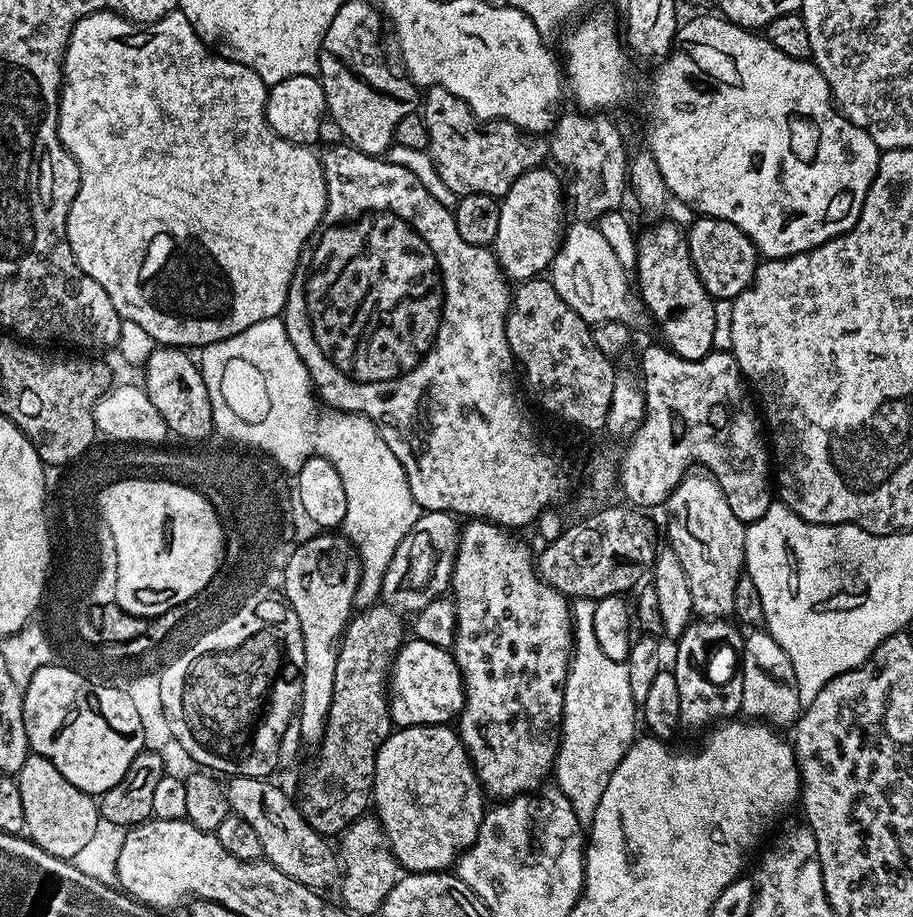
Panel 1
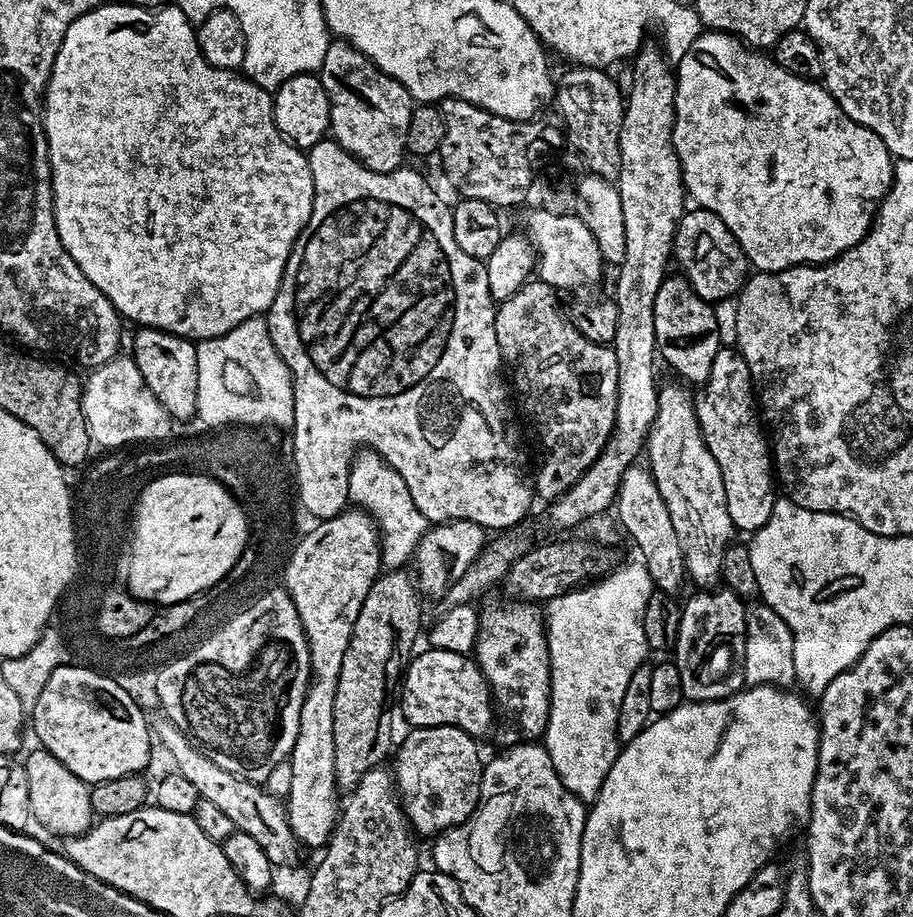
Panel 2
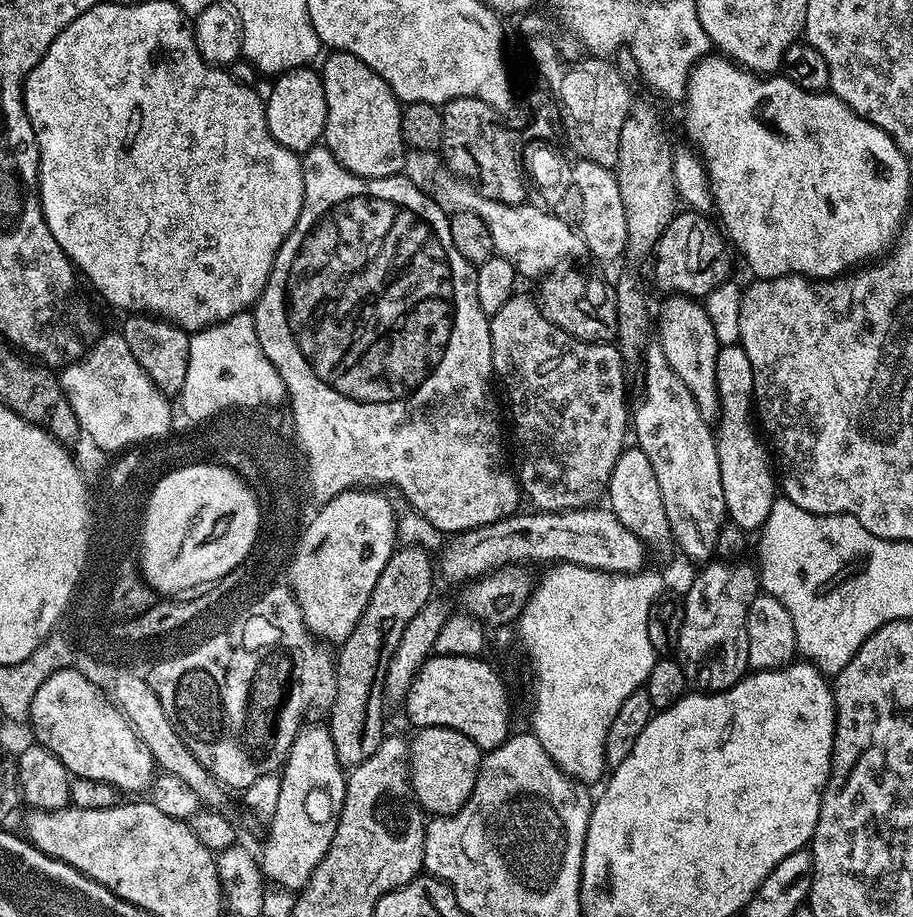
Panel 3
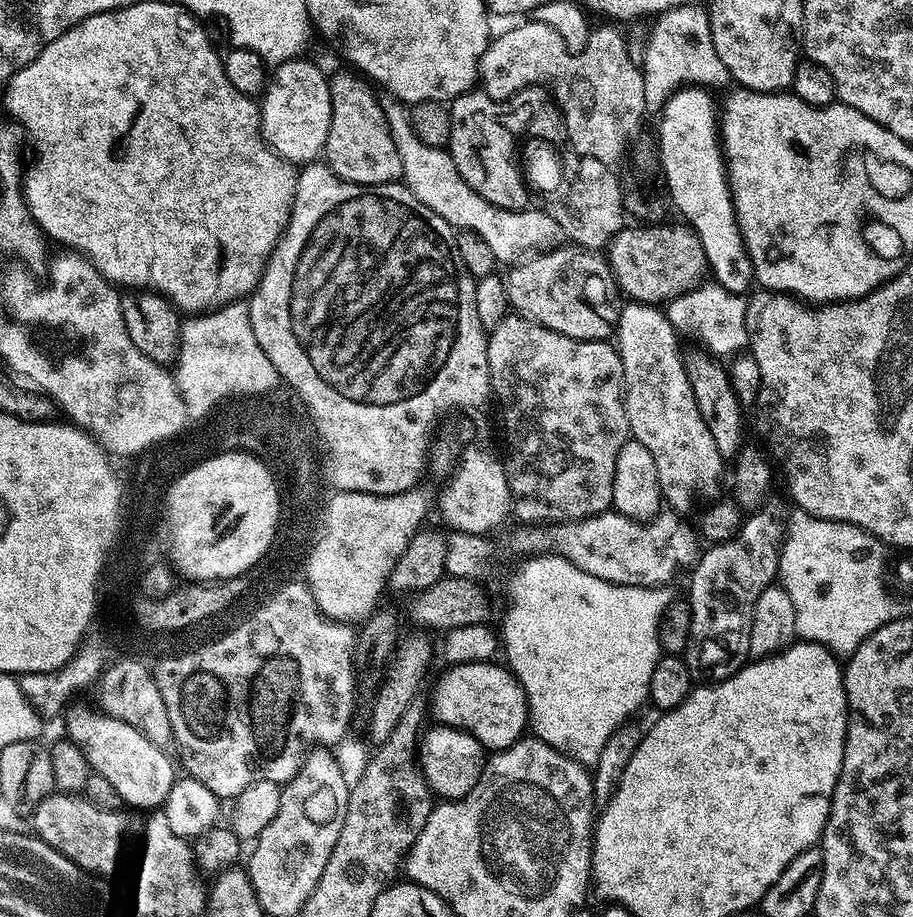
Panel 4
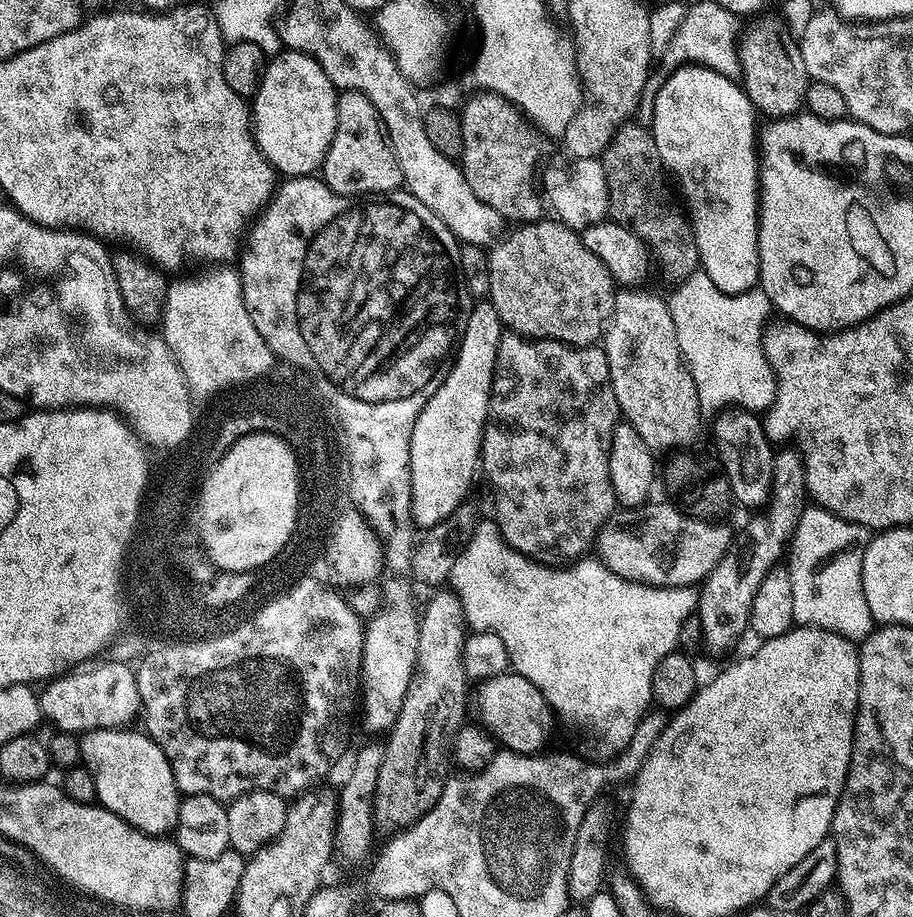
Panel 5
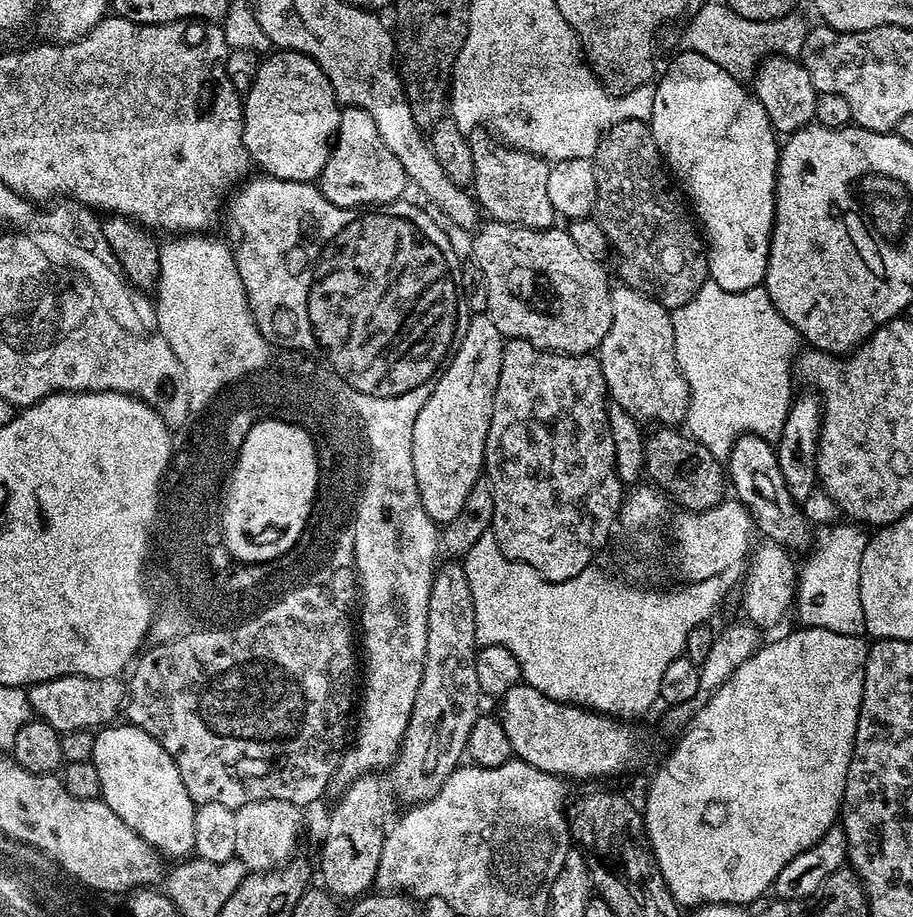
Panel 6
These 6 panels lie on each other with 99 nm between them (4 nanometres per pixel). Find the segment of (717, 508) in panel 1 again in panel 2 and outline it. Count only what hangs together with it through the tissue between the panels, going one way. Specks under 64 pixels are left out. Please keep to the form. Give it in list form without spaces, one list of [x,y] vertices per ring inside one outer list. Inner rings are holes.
[[[676,384],[660,388],[658,412],[648,431],[646,464],[658,486],[658,494],[666,502],[666,510],[670,510],[674,534],[678,534],[682,545],[687,579],[691,583],[693,580],[697,589],[708,590],[721,583],[722,556],[733,543],[734,529],[726,506],[722,470],[718,470],[718,462],[714,462],[714,454],[710,454],[704,441],[693,397],[688,397],[679,388],[682,386]]]

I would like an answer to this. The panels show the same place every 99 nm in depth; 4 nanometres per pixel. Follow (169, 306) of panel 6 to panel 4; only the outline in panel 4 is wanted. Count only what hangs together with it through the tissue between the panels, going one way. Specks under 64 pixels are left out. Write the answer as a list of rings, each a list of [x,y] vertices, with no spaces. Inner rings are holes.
[[[244,302],[226,304],[222,308],[193,315],[181,323],[180,351],[174,375],[180,396],[190,405],[192,412],[206,410],[208,403],[223,392],[252,388],[259,394],[273,391],[278,384],[274,366],[270,358],[266,358],[266,350],[262,350],[262,346],[258,346],[258,338],[254,338],[248,305]]]

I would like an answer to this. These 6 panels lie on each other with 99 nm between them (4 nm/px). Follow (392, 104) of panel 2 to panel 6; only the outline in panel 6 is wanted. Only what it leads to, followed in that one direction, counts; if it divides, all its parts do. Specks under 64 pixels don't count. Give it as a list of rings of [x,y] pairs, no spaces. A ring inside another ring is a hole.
[[[345,107],[336,127],[332,153],[318,177],[320,193],[334,206],[363,208],[391,204],[393,200],[401,199],[405,195],[404,187],[409,187],[409,184],[402,162],[398,162],[398,158],[390,154],[386,142],[382,142],[378,126],[374,126],[374,118],[370,118],[365,108]]]

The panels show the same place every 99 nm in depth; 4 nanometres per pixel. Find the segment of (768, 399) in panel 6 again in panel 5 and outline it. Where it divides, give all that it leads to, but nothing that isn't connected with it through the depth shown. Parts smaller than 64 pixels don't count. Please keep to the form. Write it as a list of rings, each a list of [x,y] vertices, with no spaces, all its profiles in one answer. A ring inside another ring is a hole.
[[[703,270],[691,272],[685,280],[675,285],[672,296],[667,297],[670,318],[674,318],[674,334],[678,338],[680,354],[694,378],[701,409],[722,410],[727,406],[746,408],[757,414],[767,410],[776,397],[776,379],[764,353],[764,330],[769,323],[768,312],[773,311],[767,294],[759,287],[737,296],[726,294],[710,282]]]

